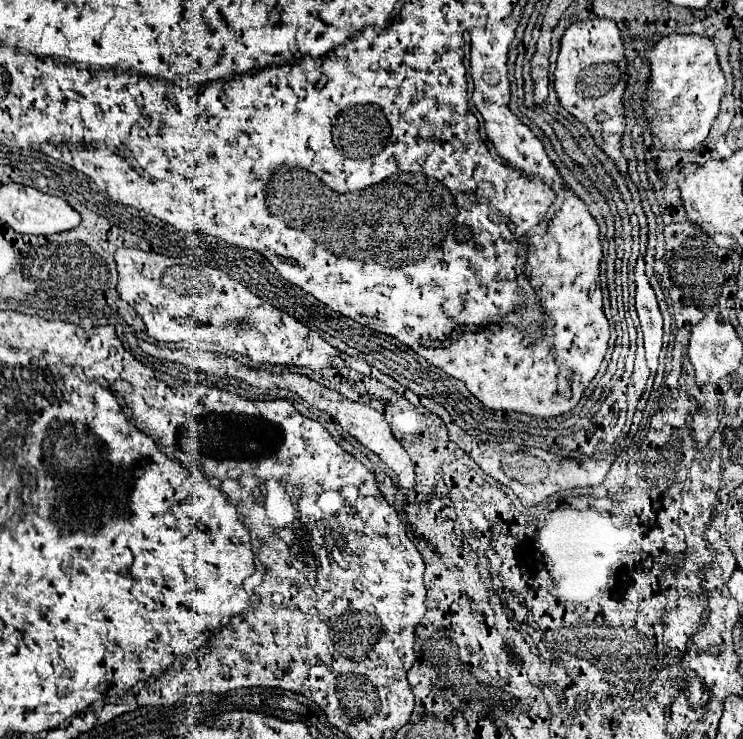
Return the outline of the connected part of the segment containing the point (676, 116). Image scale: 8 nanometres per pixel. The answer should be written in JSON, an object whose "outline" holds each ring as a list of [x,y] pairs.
{"outline":[[[671,34],[649,50],[649,60],[651,84],[645,94],[645,116],[649,120],[655,148],[697,148],[707,138],[727,84],[713,40],[697,34]]]}

